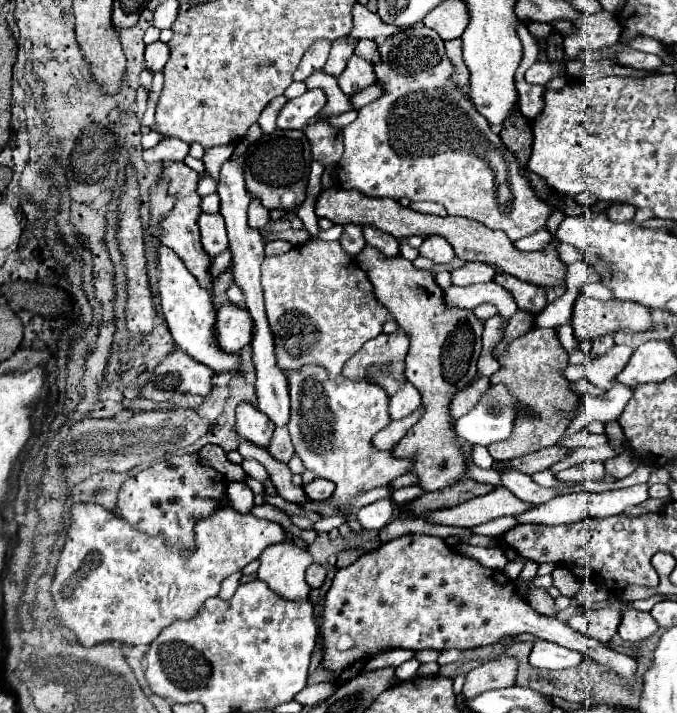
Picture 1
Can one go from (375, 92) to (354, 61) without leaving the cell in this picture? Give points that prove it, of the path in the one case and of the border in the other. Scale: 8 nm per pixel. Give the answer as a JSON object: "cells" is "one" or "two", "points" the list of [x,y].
{"cells":"two","points":[[349,97],[355,94],[355,92],[360,92],[361,90],[364,90],[365,88],[371,86],[371,84],[376,83]]}

